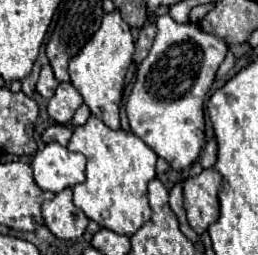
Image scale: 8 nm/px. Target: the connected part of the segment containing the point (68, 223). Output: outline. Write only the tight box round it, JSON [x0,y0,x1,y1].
[42,187,88,239]

